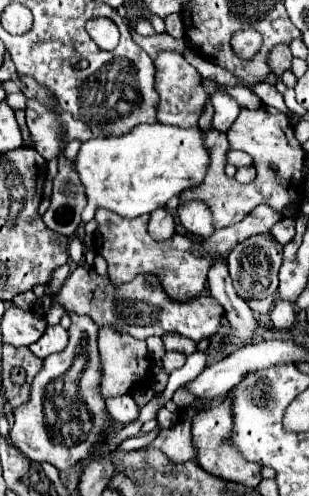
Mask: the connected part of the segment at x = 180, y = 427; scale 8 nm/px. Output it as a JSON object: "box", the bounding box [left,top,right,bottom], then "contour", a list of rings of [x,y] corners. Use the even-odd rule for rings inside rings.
{"box":[150,405,204,463],"contour":[[[198,405],[194,412],[188,412],[182,421],[169,429],[162,429],[150,445],[162,451],[164,455],[168,455],[172,463],[186,463],[186,461],[193,460],[194,447],[190,439],[190,421],[198,411],[203,409],[204,405]]]}

